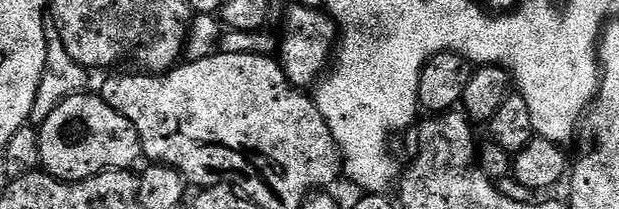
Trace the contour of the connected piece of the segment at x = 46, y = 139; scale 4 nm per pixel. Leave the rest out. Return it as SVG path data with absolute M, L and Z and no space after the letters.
M93 92L63 100L39 129L44 173L61 182L82 182L104 170L128 170L136 167L137 158L142 157L141 141L131 120Z

